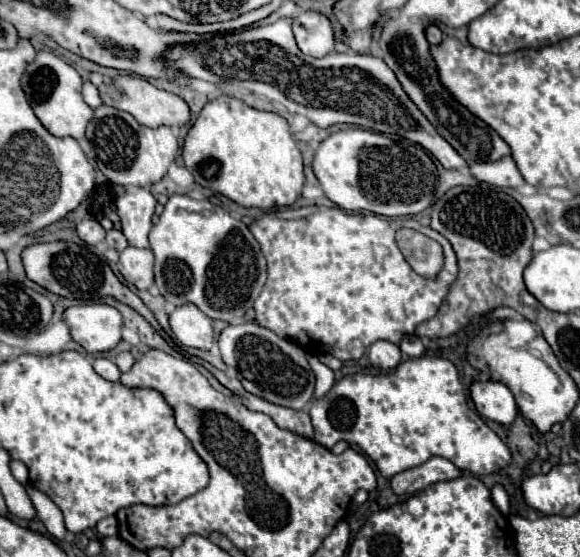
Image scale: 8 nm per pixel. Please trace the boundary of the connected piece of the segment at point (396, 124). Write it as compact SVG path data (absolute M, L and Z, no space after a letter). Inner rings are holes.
M277 20L269 26L217 36L201 44L175 46L165 56L171 66L179 68L191 78L201 78L217 86L221 86L225 80L237 88L261 94L283 104L289 112L307 116L319 128L353 124L365 130L371 128L383 134L397 134L421 144L443 164L443 168L467 166L467 162L451 148L451 144L447 144L447 140L435 132L433 124L403 92L403 86L399 80L395 80L395 72L391 72L381 58L355 52L331 52L323 58L303 56L295 44L289 20Z

